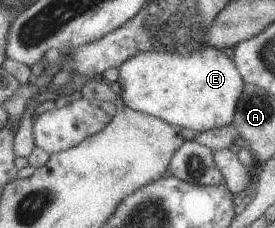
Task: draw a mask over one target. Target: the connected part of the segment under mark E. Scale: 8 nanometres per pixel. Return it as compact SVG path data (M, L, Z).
M207 45L185 55L165 51L137 53L125 59L117 69L119 95L127 107L195 133L232 123L244 85L233 60Z

